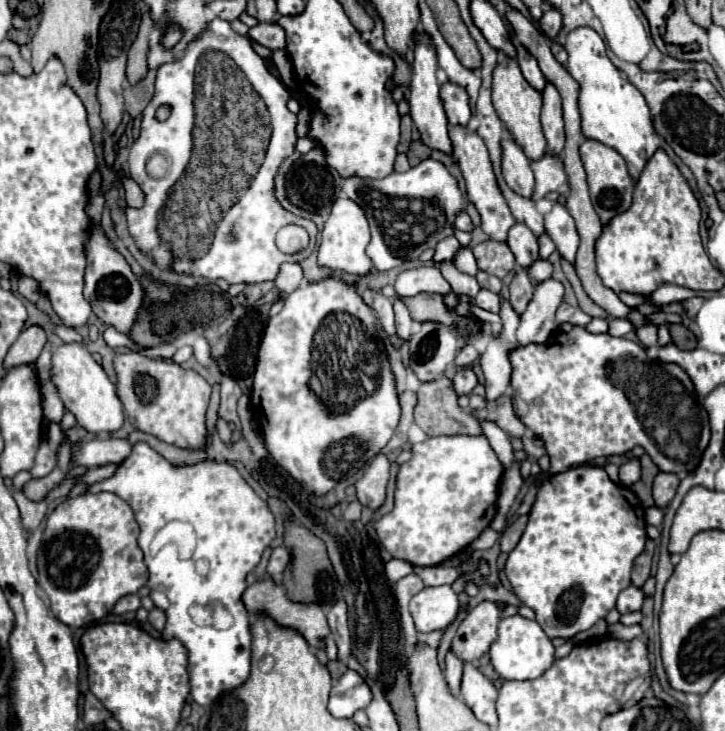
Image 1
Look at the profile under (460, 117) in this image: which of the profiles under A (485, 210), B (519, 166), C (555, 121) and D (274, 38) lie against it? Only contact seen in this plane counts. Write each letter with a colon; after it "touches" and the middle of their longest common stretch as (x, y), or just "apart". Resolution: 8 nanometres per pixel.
A: touches (458, 124)
B: apart
C: apart
D: apart

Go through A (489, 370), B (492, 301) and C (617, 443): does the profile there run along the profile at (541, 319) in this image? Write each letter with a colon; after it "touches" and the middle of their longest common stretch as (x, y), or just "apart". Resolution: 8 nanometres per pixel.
A: touches (516, 331)
B: apart
C: touches (536, 342)

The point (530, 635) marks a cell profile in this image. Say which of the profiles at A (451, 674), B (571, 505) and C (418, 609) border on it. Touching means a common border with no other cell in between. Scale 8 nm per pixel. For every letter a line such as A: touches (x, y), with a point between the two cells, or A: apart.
A: apart
B: touches (543, 629)
C: apart

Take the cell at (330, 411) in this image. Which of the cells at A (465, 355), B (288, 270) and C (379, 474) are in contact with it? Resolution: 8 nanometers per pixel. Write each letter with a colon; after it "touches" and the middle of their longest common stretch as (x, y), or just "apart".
A: apart
B: touches (296, 288)
C: touches (372, 460)

